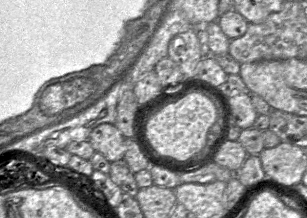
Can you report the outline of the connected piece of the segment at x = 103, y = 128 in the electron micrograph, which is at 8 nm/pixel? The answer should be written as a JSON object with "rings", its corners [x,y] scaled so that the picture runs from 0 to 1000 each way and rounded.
{"rings":[[[326,569],[290,615],[287,647],[309,697],[352,743],[397,734],[407,702],[407,628],[371,569]]]}

